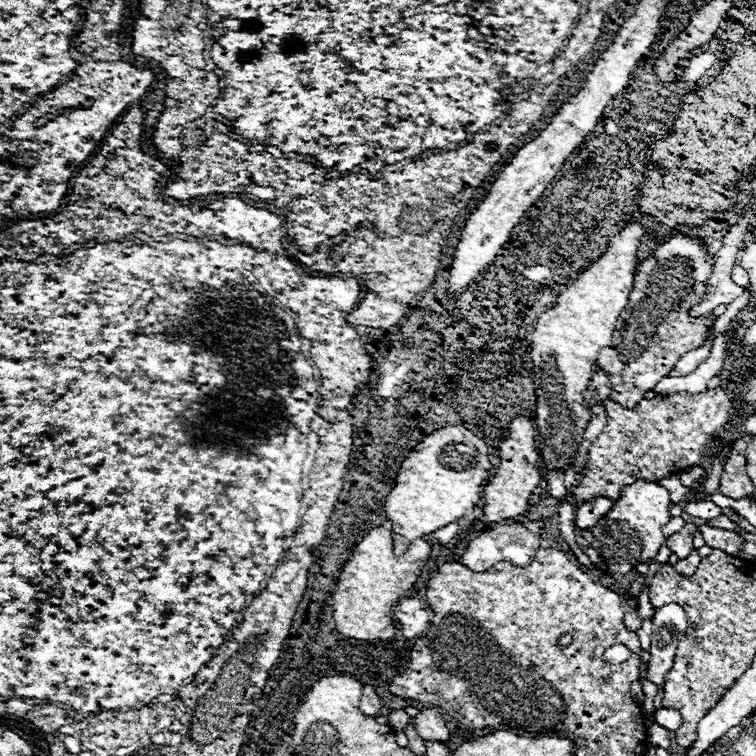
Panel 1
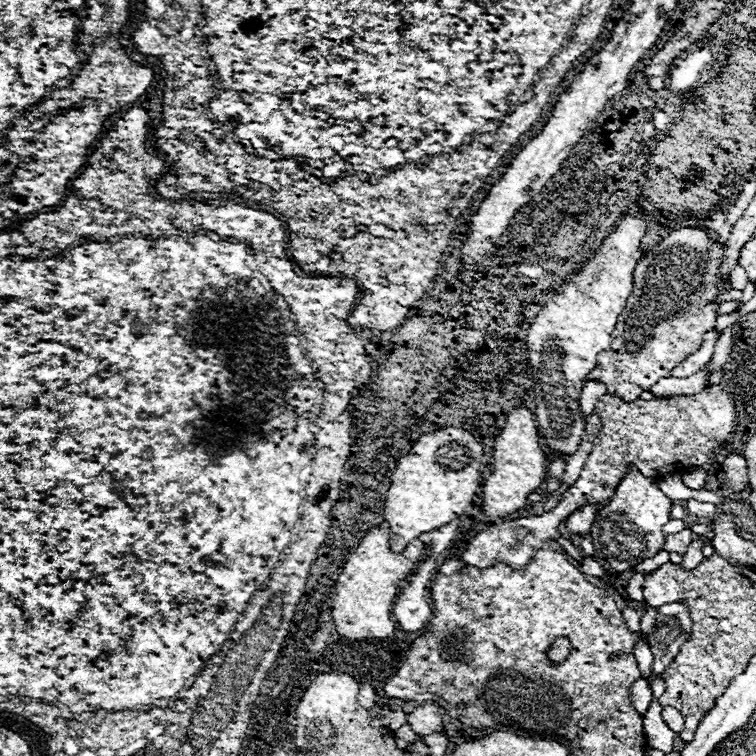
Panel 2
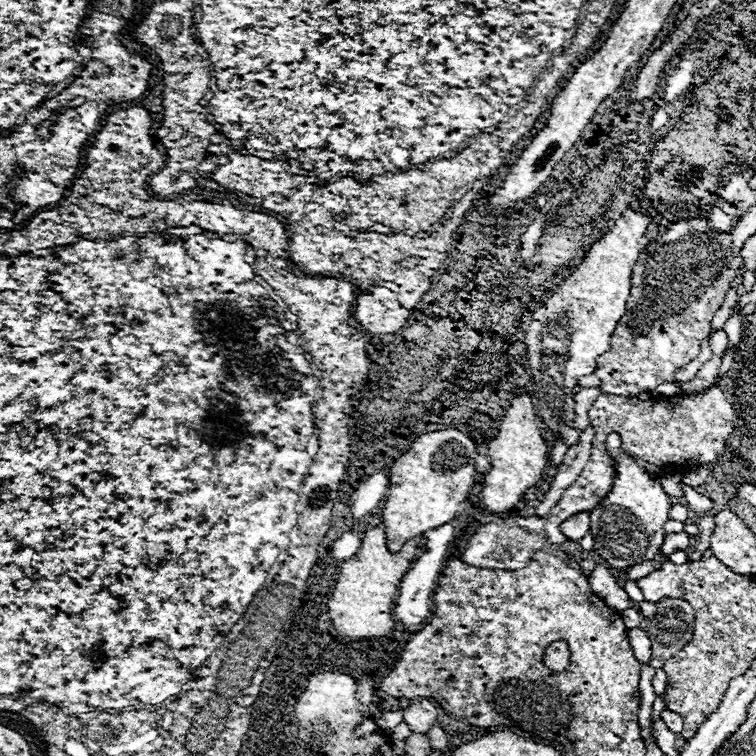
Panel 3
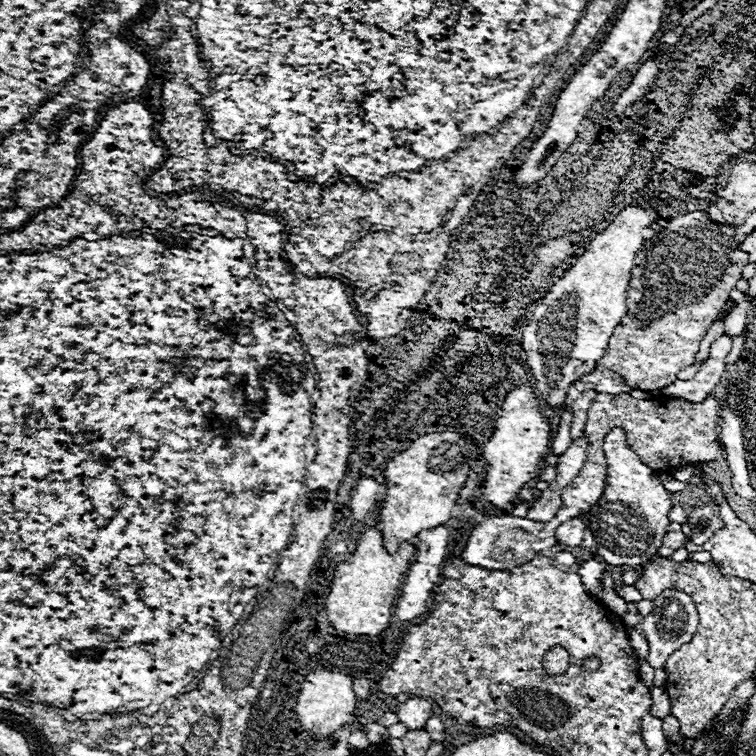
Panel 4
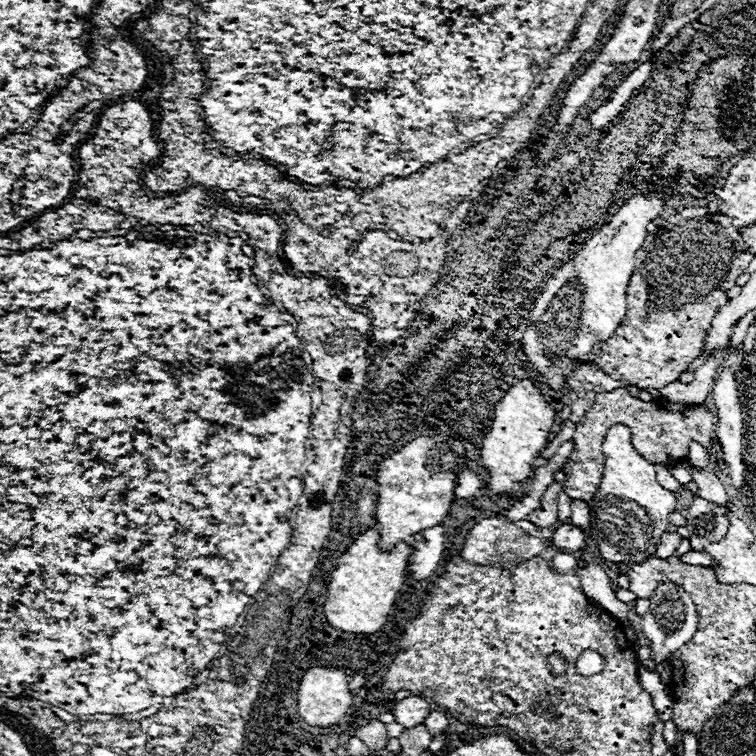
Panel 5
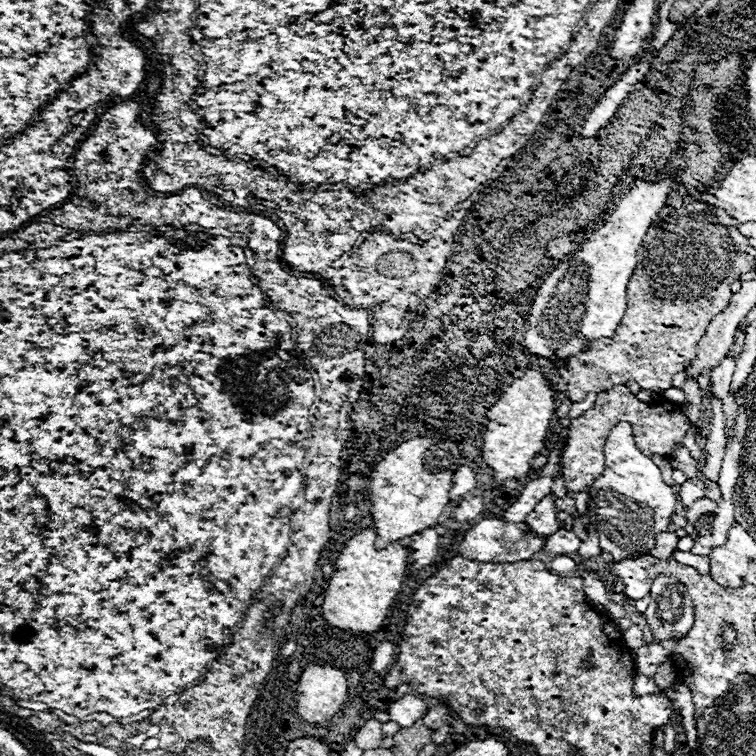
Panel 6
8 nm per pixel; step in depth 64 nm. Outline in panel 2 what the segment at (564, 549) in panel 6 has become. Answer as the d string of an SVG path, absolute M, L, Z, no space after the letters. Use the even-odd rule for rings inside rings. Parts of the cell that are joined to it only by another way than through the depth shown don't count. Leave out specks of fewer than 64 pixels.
M592 504L592 508L580 508L580 512L574 512L572 516L568 516L568 520L566 520L566 530L568 530L570 534L574 534L574 532L576 532L576 534L588 534L598 508L600 508L598 504Z

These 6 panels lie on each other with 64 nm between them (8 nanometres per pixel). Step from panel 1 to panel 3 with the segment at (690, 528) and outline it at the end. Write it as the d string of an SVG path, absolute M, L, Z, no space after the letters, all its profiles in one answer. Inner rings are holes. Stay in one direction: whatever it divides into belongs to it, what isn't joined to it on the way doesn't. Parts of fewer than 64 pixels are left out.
M666 534L664 544L660 546L660 554L670 556L676 550L686 550L688 548L688 542L690 542L690 536L688 534Z

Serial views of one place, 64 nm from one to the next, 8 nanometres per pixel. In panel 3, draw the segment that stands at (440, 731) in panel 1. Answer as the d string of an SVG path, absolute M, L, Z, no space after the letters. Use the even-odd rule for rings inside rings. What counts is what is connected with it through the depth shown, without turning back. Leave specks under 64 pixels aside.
M420 698L420 700L414 700L408 708L402 710L404 714L404 722L408 724L408 728L412 732L428 732L430 724L438 720L438 710L436 706L426 700L426 698Z

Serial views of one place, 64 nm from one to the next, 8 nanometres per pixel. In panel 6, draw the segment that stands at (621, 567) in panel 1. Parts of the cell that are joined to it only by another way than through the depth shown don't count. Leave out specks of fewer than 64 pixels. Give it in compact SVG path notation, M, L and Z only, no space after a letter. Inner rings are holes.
M620 422L612 428L604 444L604 456L604 472L592 484L596 490L596 494L590 494L594 504L588 504L588 516L592 516L598 526L600 548L614 560L642 556L654 548L656 534L666 532L670 516L676 512L676 492L672 486L664 484L658 466L636 448L634 432L628 422Z

